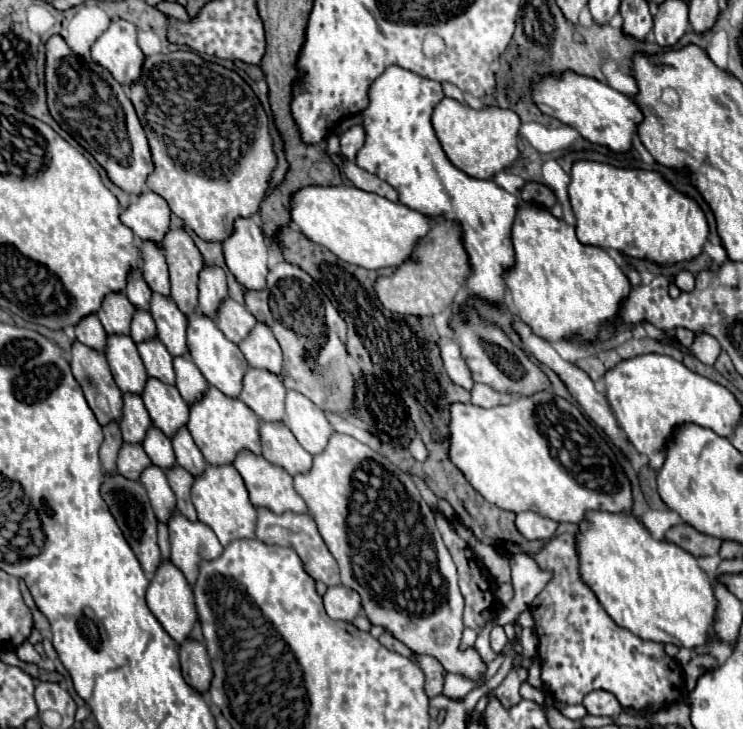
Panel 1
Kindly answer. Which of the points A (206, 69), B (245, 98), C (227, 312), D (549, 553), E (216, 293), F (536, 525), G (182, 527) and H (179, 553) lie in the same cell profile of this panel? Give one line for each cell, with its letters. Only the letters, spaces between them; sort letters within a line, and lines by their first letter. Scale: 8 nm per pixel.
A B
C
D
E
F
G H

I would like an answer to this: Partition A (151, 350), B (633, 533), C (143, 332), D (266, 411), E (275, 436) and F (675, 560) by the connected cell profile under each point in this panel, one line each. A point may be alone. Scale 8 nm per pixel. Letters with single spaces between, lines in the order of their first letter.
A
B F
C
D
E

